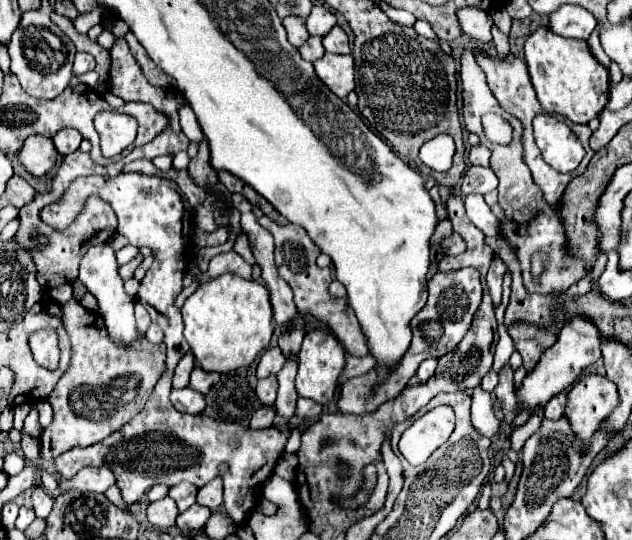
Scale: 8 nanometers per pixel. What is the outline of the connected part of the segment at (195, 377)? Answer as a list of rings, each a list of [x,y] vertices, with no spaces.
[[[196,365],[196,367],[192,369],[192,373],[190,373],[190,387],[192,387],[194,391],[206,395],[206,393],[210,391],[210,387],[212,387],[214,383],[218,383],[218,379],[220,379],[218,373],[206,373],[200,365]]]

